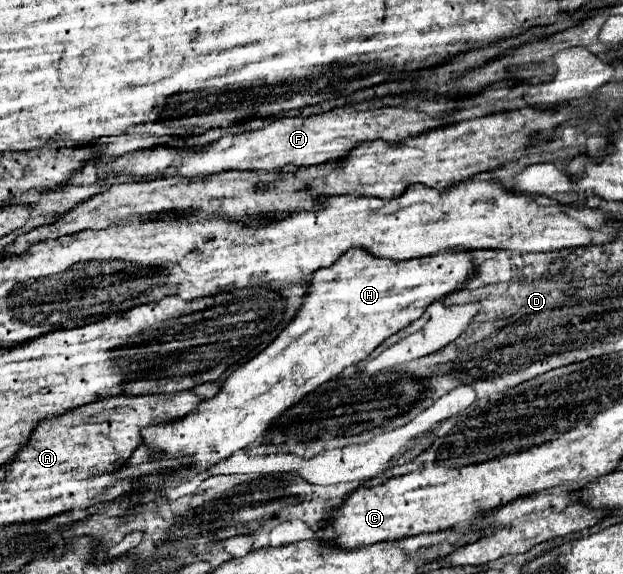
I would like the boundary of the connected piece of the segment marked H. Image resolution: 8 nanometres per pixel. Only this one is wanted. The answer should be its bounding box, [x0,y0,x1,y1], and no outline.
[118,248,474,496]

